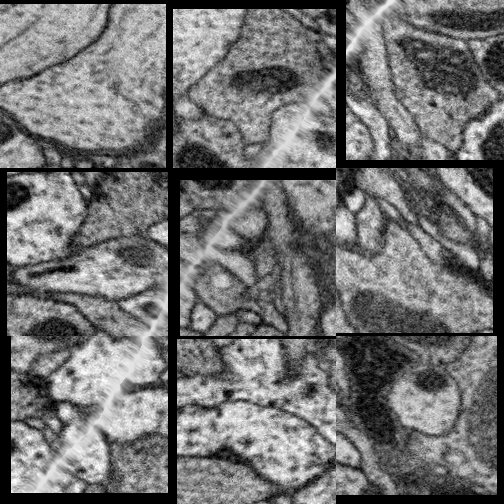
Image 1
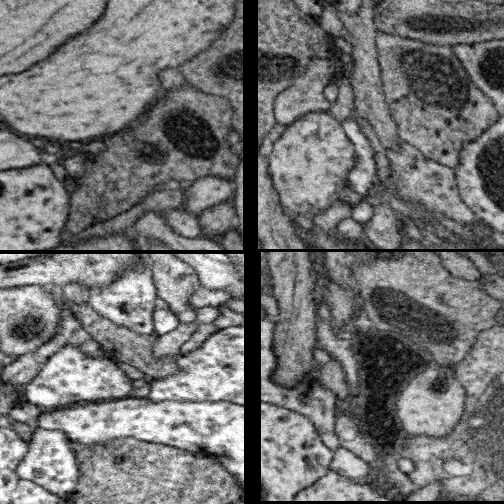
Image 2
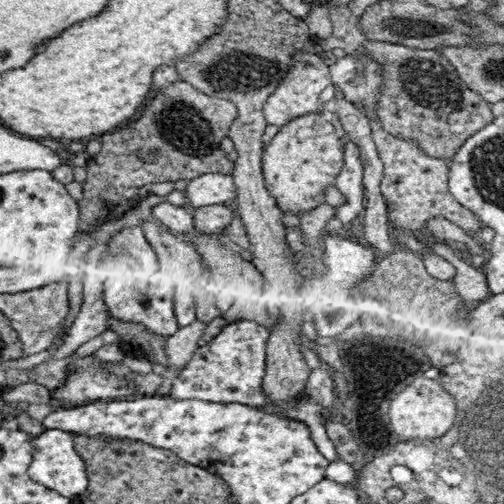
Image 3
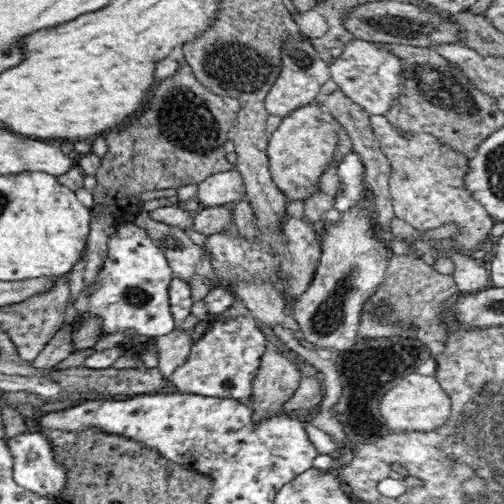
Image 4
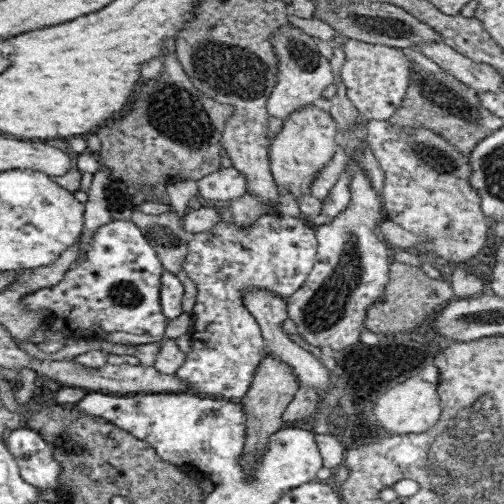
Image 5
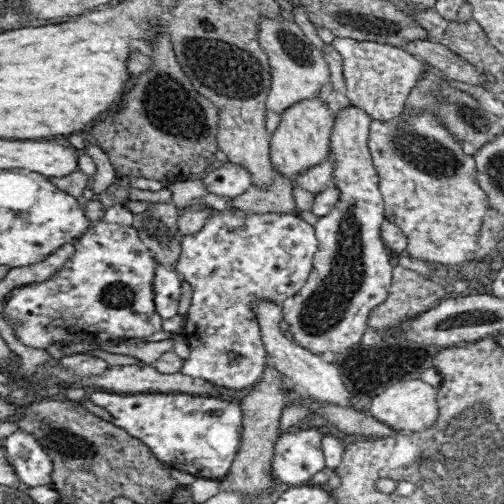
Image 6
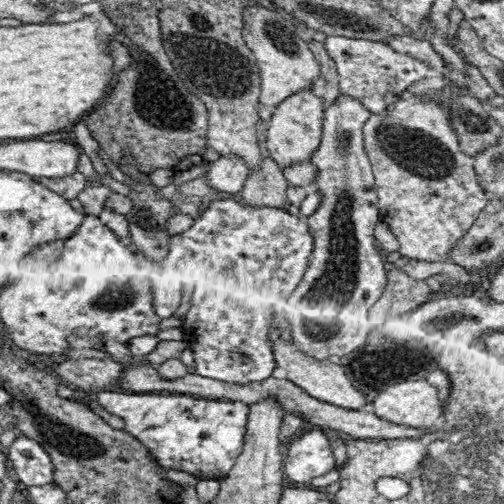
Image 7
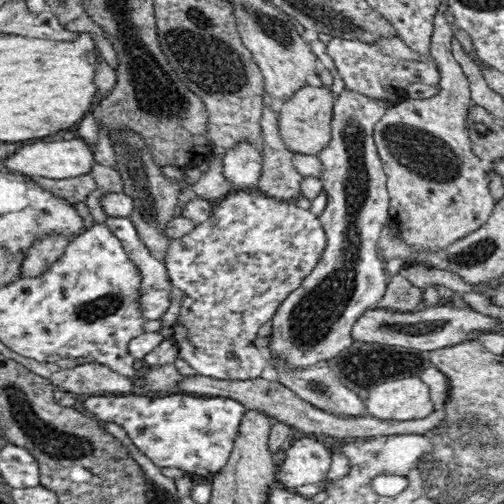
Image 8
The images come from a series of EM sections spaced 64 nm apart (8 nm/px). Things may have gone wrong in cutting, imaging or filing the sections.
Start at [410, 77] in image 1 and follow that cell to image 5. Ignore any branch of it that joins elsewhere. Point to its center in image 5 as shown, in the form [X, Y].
[435, 101]

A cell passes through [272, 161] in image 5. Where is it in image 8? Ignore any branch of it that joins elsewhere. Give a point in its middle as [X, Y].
[305, 126]

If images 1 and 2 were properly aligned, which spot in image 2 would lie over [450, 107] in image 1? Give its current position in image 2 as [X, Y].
[442, 120]

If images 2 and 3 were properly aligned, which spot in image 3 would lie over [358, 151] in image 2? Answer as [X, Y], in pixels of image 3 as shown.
[353, 155]

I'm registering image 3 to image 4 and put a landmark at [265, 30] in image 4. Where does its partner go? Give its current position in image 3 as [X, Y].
[263, 33]

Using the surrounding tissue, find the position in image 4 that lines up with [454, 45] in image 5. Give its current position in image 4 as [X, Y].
[459, 43]

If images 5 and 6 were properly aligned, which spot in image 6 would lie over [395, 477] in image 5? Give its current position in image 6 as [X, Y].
[395, 477]

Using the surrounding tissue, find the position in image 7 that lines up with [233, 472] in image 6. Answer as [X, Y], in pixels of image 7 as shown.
[238, 473]

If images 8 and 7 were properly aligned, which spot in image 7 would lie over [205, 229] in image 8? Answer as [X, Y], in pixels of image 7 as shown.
[196, 228]

